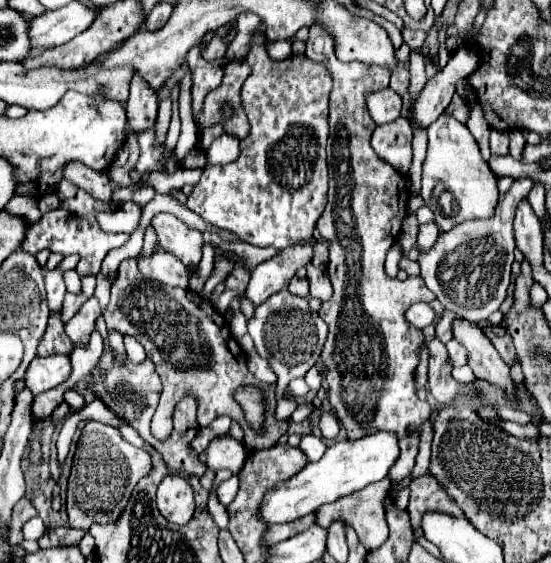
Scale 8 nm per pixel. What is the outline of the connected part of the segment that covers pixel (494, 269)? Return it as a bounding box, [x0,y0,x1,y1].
[419,178,531,324]

